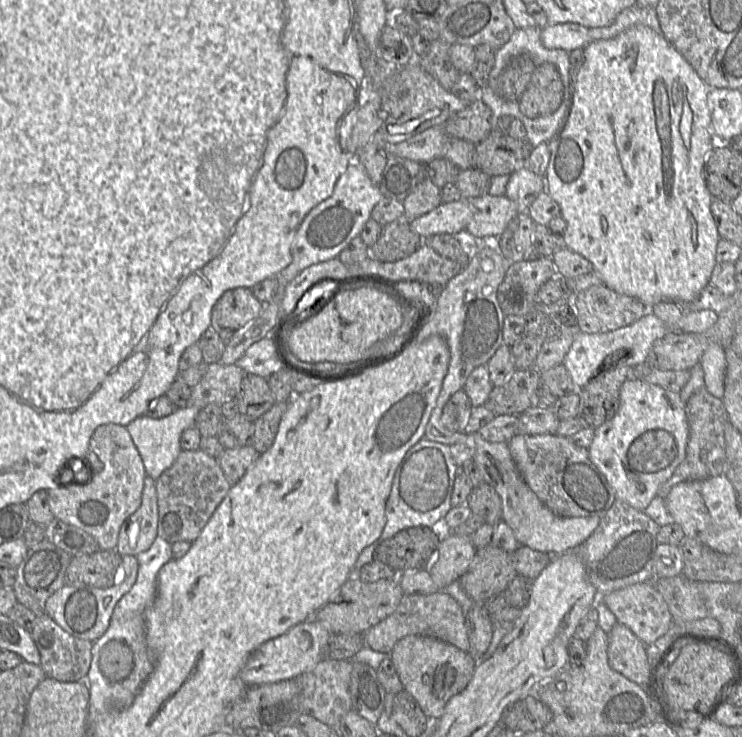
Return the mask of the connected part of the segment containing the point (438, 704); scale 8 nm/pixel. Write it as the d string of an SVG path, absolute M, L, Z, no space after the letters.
M408 635L398 640L389 653L389 658L403 690L416 700L423 713L432 721L437 721L449 699L467 686L479 662L469 652L433 637L421 635Z

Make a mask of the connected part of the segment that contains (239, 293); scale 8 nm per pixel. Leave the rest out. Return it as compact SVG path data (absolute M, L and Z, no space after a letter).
M251 288L227 290L212 308L210 327L227 342L239 329L259 315L262 305Z

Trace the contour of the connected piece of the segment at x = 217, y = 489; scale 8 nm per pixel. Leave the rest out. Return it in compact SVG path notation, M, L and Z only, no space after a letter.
M182 450L174 464L156 480L158 504L157 536L163 538L171 545L179 541L194 542L231 487L216 458L207 455L201 450Z

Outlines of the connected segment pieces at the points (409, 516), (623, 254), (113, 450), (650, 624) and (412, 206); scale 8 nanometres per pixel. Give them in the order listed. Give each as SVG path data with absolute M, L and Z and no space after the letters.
M423 437L412 446L395 471L391 491L385 504L386 524L381 535L360 553L352 576L358 576L359 570L374 560L373 553L376 547L397 532L415 526L441 529L444 517L452 508L453 485L460 469L451 455L449 445Z
M635 25L614 38L592 40L583 48L581 59L573 65L570 63L568 109L562 125L548 142L550 159L544 175L545 191L557 202L560 215L566 221L559 246L565 246L585 257L593 265L593 272L602 284L619 294L640 300L648 310L663 301L689 304L697 300L702 289L709 284L717 263L716 249L720 237L711 213L712 195L703 176L706 157L717 143L711 129L708 89L662 32L645 25Z
M103 424L96 428L87 452L88 467L84 461L71 461L66 467L76 467L59 479L59 486L47 490L50 510L66 524L81 528L99 544L100 550L115 550L124 521L140 506L146 471L141 456L126 426Z
M653 581L641 582L612 591L601 596L600 601L611 610L618 623L629 628L645 645L666 634L672 625L668 606Z
M428 179L422 180L414 190L403 200L404 215L407 221L412 221L433 209L441 201L441 188Z

